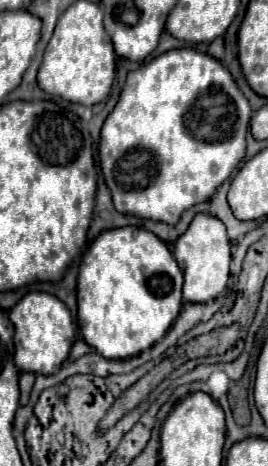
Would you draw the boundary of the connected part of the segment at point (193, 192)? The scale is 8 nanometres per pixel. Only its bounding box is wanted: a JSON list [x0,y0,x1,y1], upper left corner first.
[98,48,252,224]

